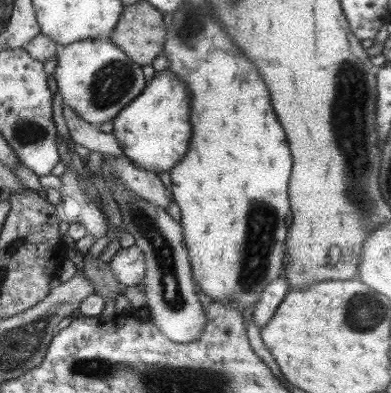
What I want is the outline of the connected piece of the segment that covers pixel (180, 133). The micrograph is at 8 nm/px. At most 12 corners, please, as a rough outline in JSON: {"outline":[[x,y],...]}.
{"outline":[[164,69],[113,116],[124,157],[157,175],[184,158],[188,91]]}

